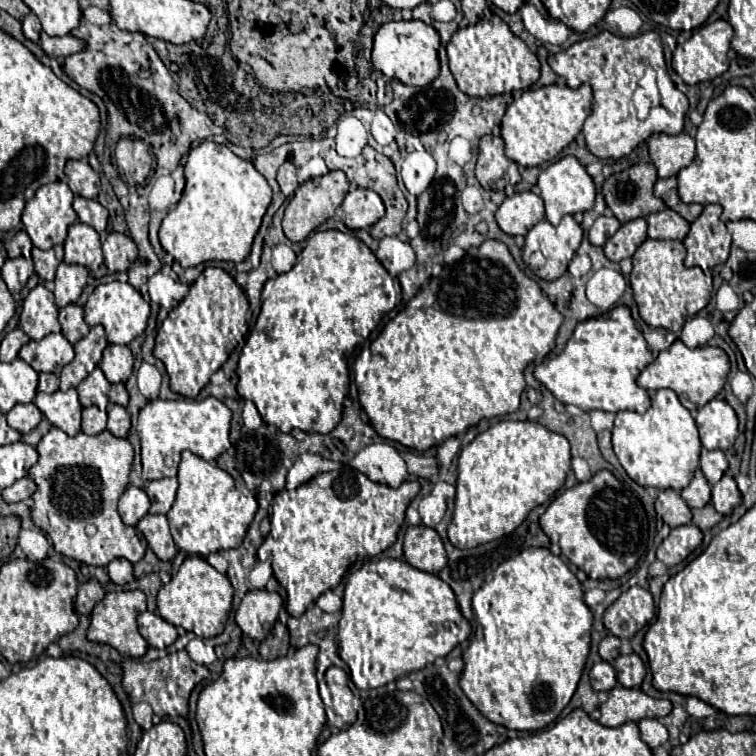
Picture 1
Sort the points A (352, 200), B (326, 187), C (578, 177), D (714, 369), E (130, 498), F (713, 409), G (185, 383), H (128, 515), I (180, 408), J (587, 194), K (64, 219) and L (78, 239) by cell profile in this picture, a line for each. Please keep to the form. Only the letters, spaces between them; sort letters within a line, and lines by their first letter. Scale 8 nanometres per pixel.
A
B
C J
D
E H
F
G
I
K
L

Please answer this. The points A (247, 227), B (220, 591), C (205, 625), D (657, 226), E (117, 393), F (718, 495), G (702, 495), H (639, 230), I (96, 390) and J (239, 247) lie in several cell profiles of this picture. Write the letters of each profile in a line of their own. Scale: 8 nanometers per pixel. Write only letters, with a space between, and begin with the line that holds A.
A J
B C
D
E
F
G
H
I

